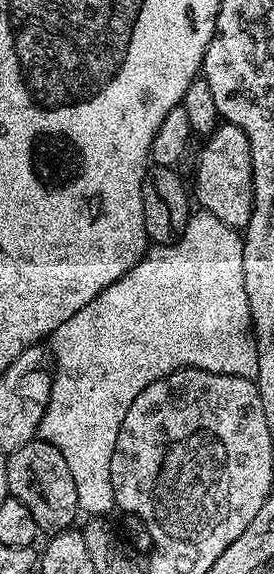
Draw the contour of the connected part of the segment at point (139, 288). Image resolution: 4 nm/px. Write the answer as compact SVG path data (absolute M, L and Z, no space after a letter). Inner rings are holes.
M193 213L178 241L171 242L169 246L153 245L144 257L138 260L138 264L134 264L134 268L130 268L130 272L126 272L126 276L114 280L114 284L110 284L110 288L106 288L98 296L94 296L94 300L90 300L90 304L86 304L86 308L82 308L82 312L74 312L74 316L70 316L70 320L66 320L66 324L58 324L58 328L52 334L50 339L50 357L54 363L52 391L50 400L44 408L38 434L43 441L54 444L54 448L58 448L58 452L62 452L62 457L70 468L70 476L74 476L74 488L78 488L78 504L85 515L88 513L88 516L108 516L108 513L116 506L114 484L110 484L110 460L114 456L114 444L118 440L122 420L126 420L126 412L130 412L130 404L134 404L134 400L138 400L138 392L142 392L142 388L154 384L154 380L185 368L218 372L226 376L242 376L253 380L258 376L258 352L255 341L250 337L248 301L246 300L246 288L242 284L243 251L244 239L241 231L222 224L222 220L218 220L218 216L213 214Z

